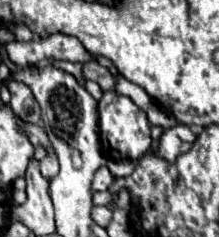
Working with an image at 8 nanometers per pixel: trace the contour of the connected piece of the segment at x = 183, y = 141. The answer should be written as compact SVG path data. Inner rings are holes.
M176 125L160 135L156 155L166 159L168 163L174 163L178 155L186 153L192 147L194 139L196 139L196 135L186 125Z

